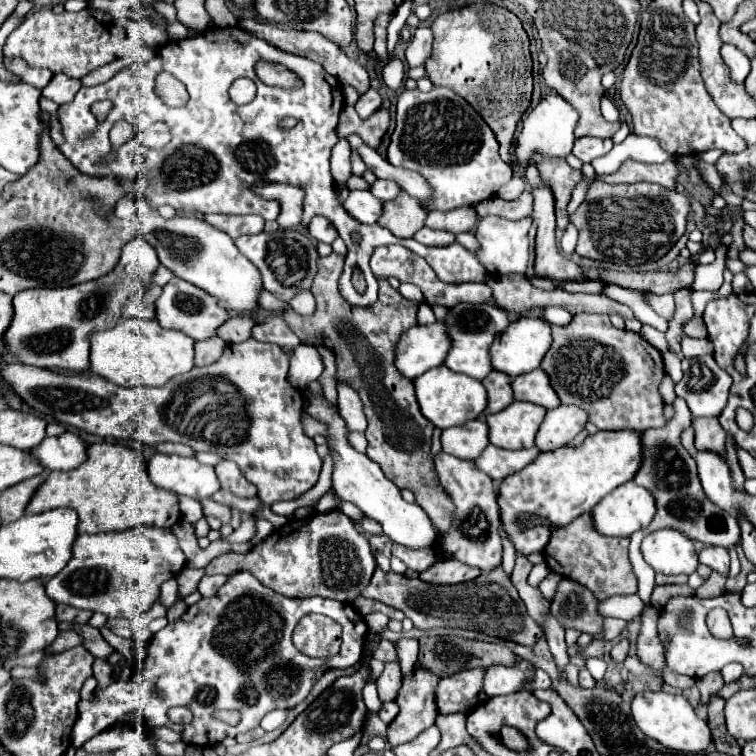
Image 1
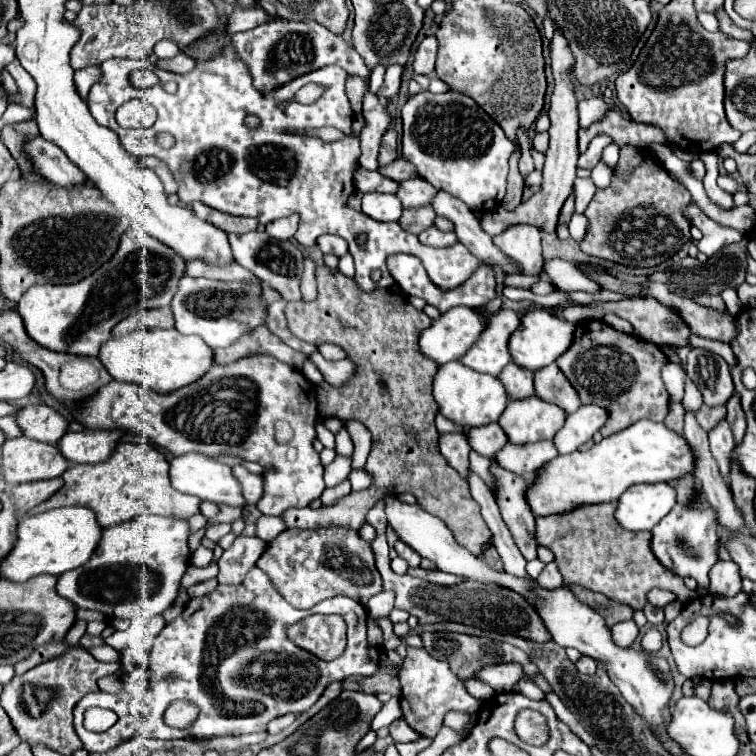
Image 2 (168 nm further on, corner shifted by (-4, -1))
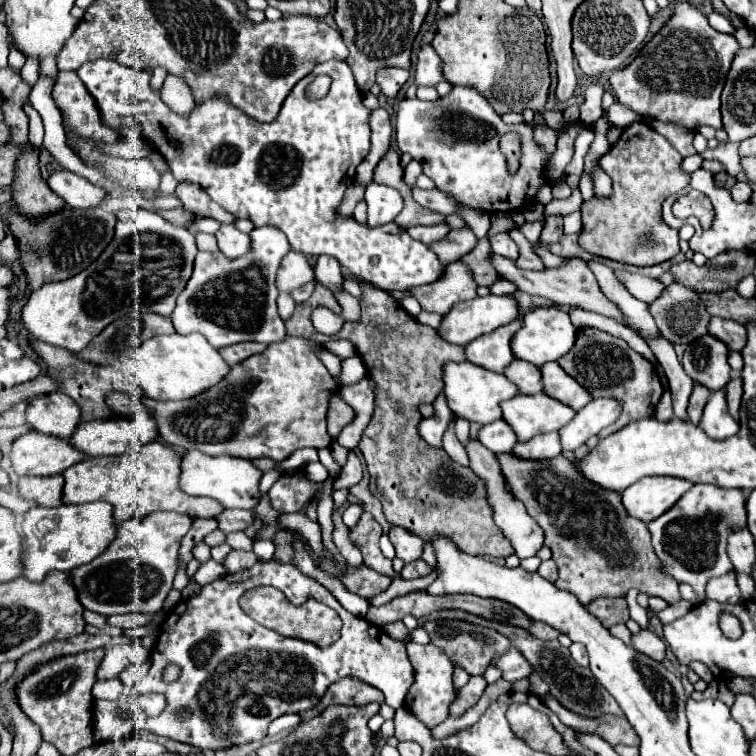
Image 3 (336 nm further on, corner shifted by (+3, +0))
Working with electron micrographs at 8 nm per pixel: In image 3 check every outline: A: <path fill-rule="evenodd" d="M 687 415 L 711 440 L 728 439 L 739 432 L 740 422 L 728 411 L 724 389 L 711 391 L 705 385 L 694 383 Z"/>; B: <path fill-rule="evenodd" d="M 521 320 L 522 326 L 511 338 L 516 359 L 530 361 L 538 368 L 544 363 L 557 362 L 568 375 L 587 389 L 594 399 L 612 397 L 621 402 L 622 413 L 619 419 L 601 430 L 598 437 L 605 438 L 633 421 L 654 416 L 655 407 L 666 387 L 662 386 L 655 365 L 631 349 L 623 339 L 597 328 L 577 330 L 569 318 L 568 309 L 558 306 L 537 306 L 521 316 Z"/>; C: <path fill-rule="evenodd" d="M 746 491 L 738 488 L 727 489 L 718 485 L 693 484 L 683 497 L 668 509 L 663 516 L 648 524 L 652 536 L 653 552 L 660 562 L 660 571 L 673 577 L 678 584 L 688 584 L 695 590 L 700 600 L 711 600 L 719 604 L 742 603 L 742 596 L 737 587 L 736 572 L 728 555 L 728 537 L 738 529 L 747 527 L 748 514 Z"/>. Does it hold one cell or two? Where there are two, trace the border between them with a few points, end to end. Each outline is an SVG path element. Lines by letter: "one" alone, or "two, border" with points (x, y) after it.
A: two, border (711, 391), (702, 408), (699, 424)
B: two, border (578, 330), (571, 348), (555, 361)
C: two, border (733, 572), (713, 576), (705, 586), (706, 599)

